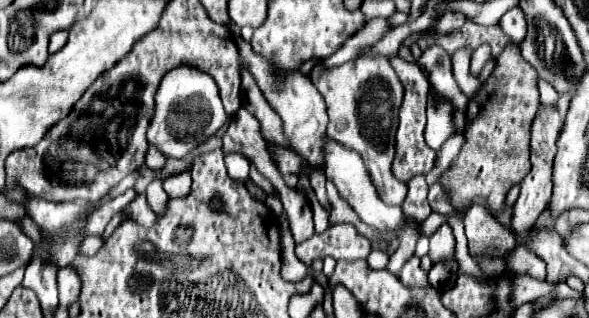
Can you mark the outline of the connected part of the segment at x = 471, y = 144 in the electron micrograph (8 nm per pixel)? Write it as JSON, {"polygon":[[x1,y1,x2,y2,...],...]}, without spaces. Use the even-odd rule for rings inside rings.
{"polygon":[[510,42,496,59,494,71,486,81,490,97,476,95,474,99,470,99,464,129,466,141,458,159,438,179,438,183,448,191,452,207,462,207,474,197,484,197,494,211,504,209,508,189,528,175,530,125,540,105,536,81,536,69,532,69,532,65,524,61,519,46]]}

